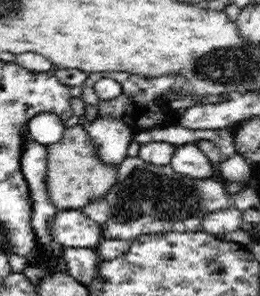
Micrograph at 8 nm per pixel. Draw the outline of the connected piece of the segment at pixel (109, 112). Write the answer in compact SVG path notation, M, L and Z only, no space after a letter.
M112 72L110 78L116 80L122 88L122 93L116 96L114 99L102 101L97 98L94 93L94 84L97 80L100 80L104 74L88 73L88 78L81 84L81 99L85 104L96 104L99 106L98 117L112 117L124 124L132 131L132 134L136 132L142 132L142 130L148 130L148 128L164 128L172 125L173 116L168 114L168 108L164 104L164 98L162 98L162 90L184 90L186 83L189 85L189 81L185 80L181 73L178 74L164 74L158 76L158 78L144 76L132 76L128 72Z

